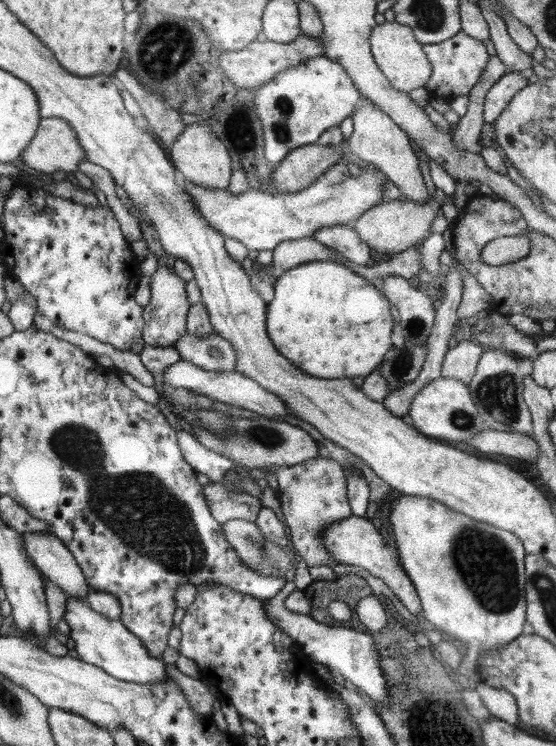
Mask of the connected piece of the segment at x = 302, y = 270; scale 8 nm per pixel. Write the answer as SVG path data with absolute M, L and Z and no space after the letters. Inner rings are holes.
M303 262L276 279L274 300L267 304L267 334L279 354L309 375L323 379L365 377L393 348L390 335L395 320L390 306L372 282L343 264ZM348 298L368 298L368 314L364 304L354 310L346 308Z

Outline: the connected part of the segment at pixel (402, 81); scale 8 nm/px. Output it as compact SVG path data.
M396 21L377 24L370 31L370 46L378 68L397 92L410 94L413 90L424 87L430 79L432 64L422 50L422 44L414 38L410 26L398 24Z

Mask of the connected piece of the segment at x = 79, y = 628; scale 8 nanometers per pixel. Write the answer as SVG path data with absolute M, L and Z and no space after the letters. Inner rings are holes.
M68 596L64 619L70 626L70 638L75 641L75 650L80 660L101 668L104 672L136 684L160 684L166 682L166 663L162 658L150 656L148 649L142 644L138 636L134 636L120 620L109 620L86 605L82 599Z

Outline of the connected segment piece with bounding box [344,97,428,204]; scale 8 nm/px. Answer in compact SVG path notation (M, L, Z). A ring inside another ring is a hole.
M364 97L361 98L361 103L355 108L351 117L354 130L346 139L344 152L358 156L364 162L375 164L396 185L396 188L399 188L403 198L412 200L414 204L424 204L428 200L428 188L424 185L418 166L419 153L413 148L414 144L406 132L376 104Z

